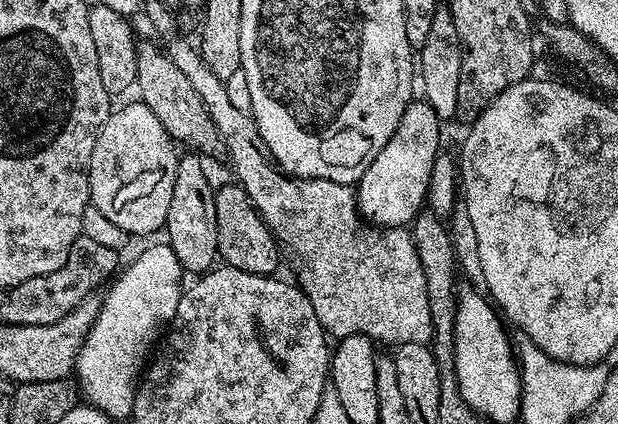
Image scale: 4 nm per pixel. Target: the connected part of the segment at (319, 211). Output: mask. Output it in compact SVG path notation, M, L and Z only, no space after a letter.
M176 40L166 48L170 62L178 66L187 81L194 86L198 96L209 111L218 134L225 143L227 163L232 163L235 183L246 190L246 194L264 224L285 249L288 248L300 259L299 287L310 298L314 314L329 337L339 338L358 334L369 336L381 345L418 342L431 345L432 319L430 318L430 294L426 294L426 274L418 258L416 243L407 227L381 228L365 222L356 206L353 185L339 184L329 180L304 180L300 176L290 176L270 154L270 146L262 142L258 126L251 112L236 109L226 94L224 80L218 78L202 58L199 47L188 40Z

